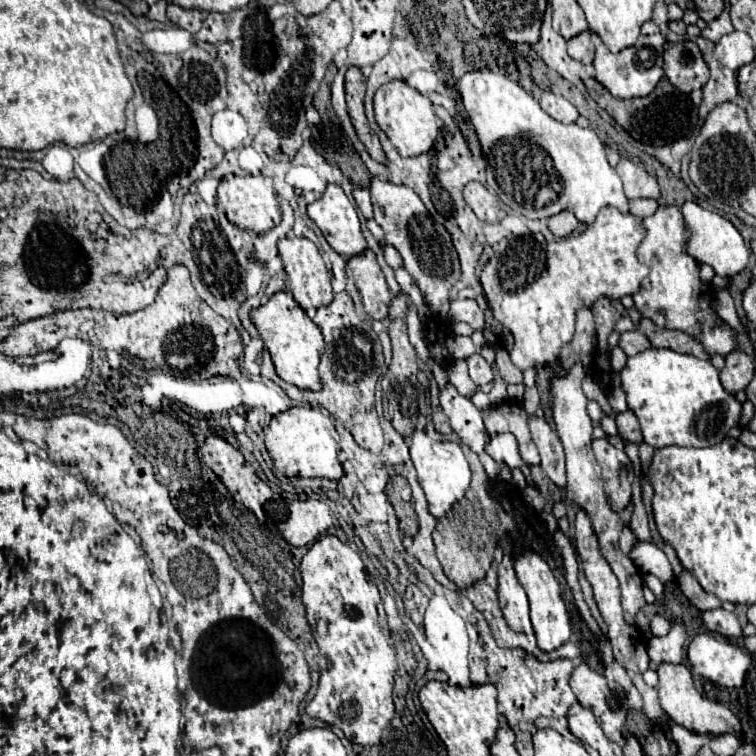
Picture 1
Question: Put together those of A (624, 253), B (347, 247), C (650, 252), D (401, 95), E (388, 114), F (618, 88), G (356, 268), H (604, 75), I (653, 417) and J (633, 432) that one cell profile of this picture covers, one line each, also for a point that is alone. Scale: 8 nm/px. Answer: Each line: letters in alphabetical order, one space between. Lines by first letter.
A
B
C
D E
F H
G
I
J

